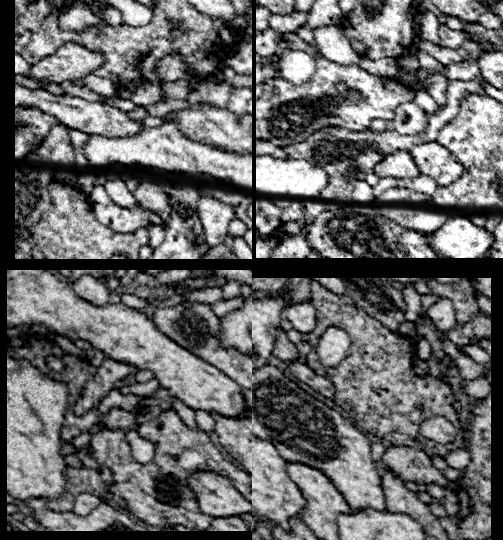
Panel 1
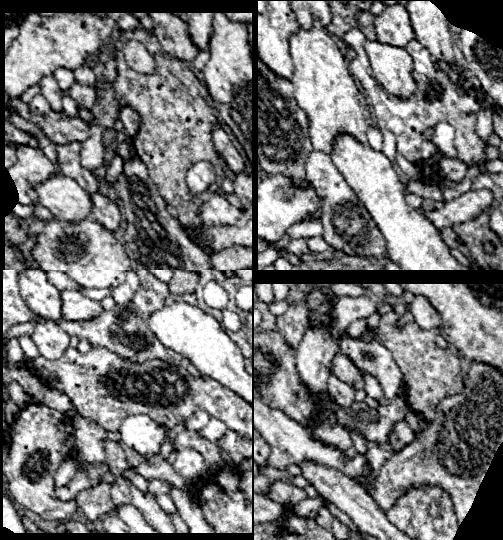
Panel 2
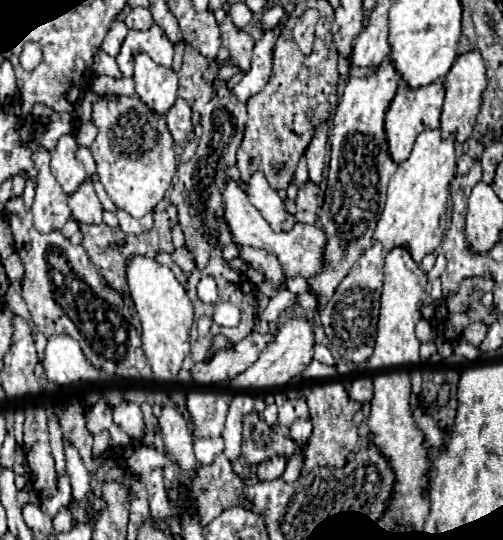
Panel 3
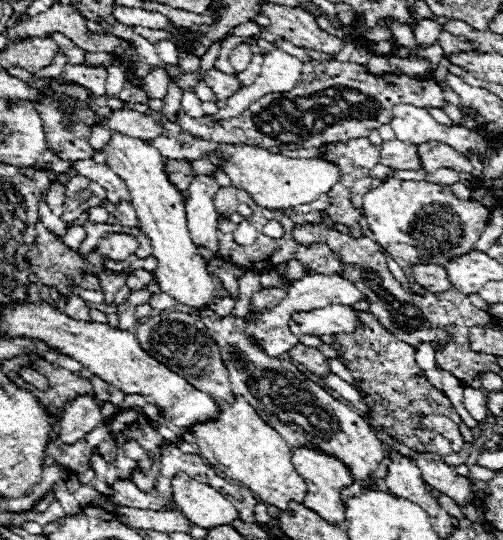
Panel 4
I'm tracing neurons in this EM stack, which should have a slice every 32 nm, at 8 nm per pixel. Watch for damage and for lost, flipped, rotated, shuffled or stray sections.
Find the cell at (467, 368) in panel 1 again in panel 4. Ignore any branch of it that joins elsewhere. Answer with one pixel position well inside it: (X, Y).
(490, 382)

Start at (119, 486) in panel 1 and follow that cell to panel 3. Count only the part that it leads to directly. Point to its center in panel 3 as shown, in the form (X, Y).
(498, 262)

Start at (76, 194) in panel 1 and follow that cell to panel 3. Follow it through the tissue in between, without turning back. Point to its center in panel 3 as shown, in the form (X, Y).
(334, 436)

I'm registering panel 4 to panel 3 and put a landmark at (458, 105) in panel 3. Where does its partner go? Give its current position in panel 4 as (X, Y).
(315, 533)

